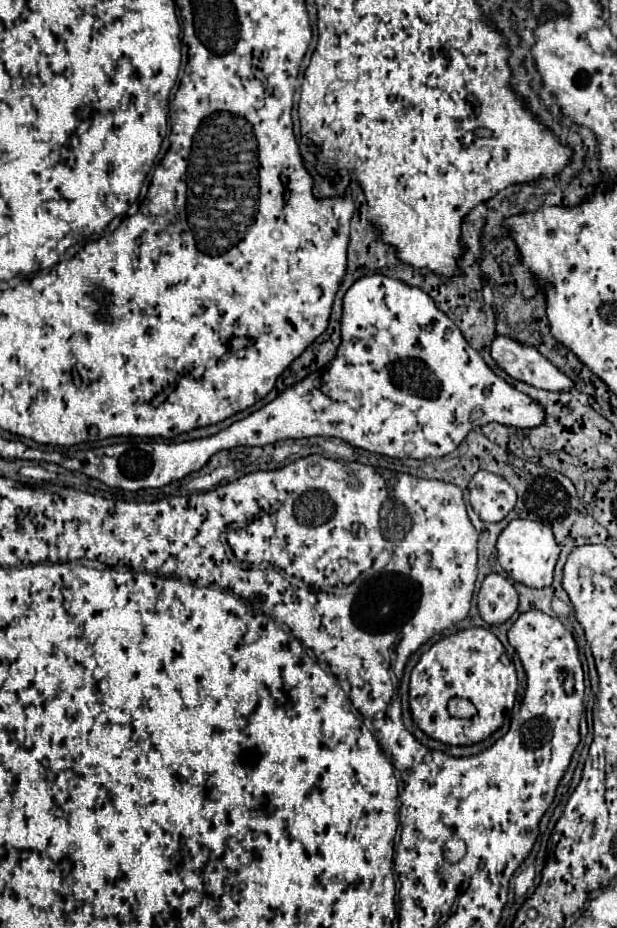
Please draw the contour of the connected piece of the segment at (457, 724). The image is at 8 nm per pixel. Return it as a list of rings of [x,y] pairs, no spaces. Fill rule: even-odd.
[[[468,628],[438,640],[410,676],[410,710],[418,728],[434,740],[452,746],[470,746],[486,740],[496,732],[508,710],[512,710],[518,692],[514,664],[504,656],[502,642],[486,628]],[[450,698],[468,698],[478,708],[474,718],[458,720],[446,710]]]

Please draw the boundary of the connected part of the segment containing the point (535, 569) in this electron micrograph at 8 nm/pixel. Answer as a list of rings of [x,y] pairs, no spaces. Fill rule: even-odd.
[[[522,518],[512,520],[498,536],[496,550],[498,550],[500,566],[508,572],[512,580],[530,588],[546,588],[552,584],[552,572],[554,572],[560,548],[556,546],[554,534],[548,526],[532,520],[522,520]]]

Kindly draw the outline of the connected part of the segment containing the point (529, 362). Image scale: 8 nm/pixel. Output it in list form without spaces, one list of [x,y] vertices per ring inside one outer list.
[[[496,336],[490,350],[494,362],[514,380],[526,382],[534,388],[566,392],[570,378],[550,364],[536,348],[518,344],[508,336]]]

